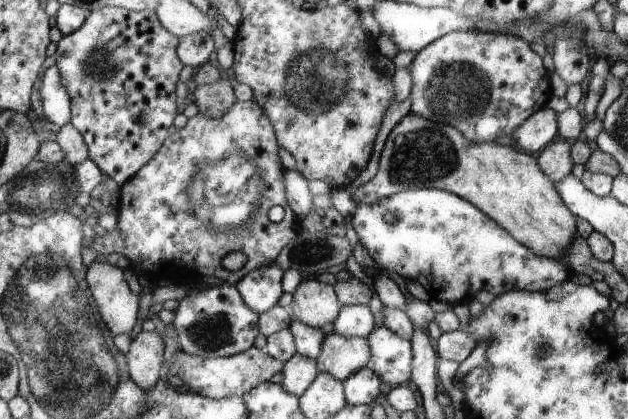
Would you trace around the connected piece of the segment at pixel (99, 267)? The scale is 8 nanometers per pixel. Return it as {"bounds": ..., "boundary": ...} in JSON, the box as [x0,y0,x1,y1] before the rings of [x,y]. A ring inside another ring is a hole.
{"bounds":[88,260,139,336],"boundary":[[[105,260],[95,261],[89,266],[88,283],[112,336],[129,334],[137,324],[139,296],[136,291],[129,290],[123,269]]]}

